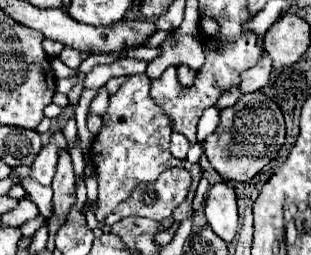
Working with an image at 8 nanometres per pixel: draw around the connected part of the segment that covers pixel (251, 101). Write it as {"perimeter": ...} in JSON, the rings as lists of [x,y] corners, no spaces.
{"perimeter":[[[261,92],[243,94],[235,106],[221,110],[219,128],[205,140],[209,164],[225,182],[249,182],[279,152],[285,142],[285,122],[279,106]]]}

